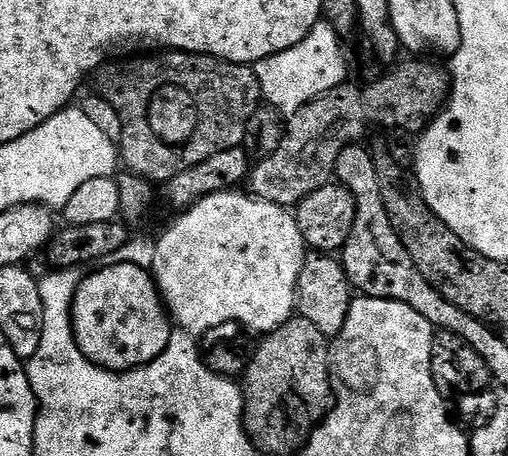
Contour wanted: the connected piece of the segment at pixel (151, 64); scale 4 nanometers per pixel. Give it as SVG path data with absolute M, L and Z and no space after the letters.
M164 50L159 54L152 54L156 56L140 56L137 60L128 60L129 58L116 58L111 62L106 64L101 64L99 68L96 69L94 73L94 81L96 80L96 88L94 88L95 95L101 96L102 99L105 99L106 102L110 102L111 106L114 106L118 114L121 116L122 122L122 136L118 143L118 156L122 161L123 167L124 164L129 173L142 176L145 180L149 182L157 182L156 180L161 180L161 182L167 182L169 180L174 179L182 170L186 170L190 166L198 166L198 162L206 162L206 158L210 158L214 154L222 154L222 150L230 150L231 148L239 148L243 145L244 135L246 134L246 126L250 122L250 118L259 110L262 106L262 97L260 95L260 83L258 82L258 78L256 77L255 67L249 66L247 64L232 64L228 60L219 60L218 58L214 58L213 56L202 56L199 54L189 54L186 52L178 52L175 50Z

